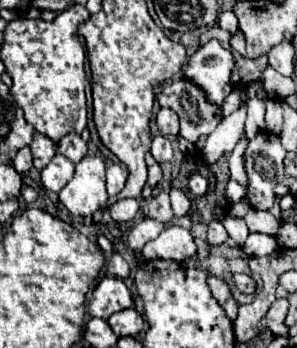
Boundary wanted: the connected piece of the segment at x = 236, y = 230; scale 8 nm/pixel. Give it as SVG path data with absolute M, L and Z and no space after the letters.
M227 215L227 217L223 219L223 225L225 225L229 237L237 243L237 247L243 247L245 237L249 235L245 221L243 221L243 219L237 219L237 217L233 217L233 215Z

